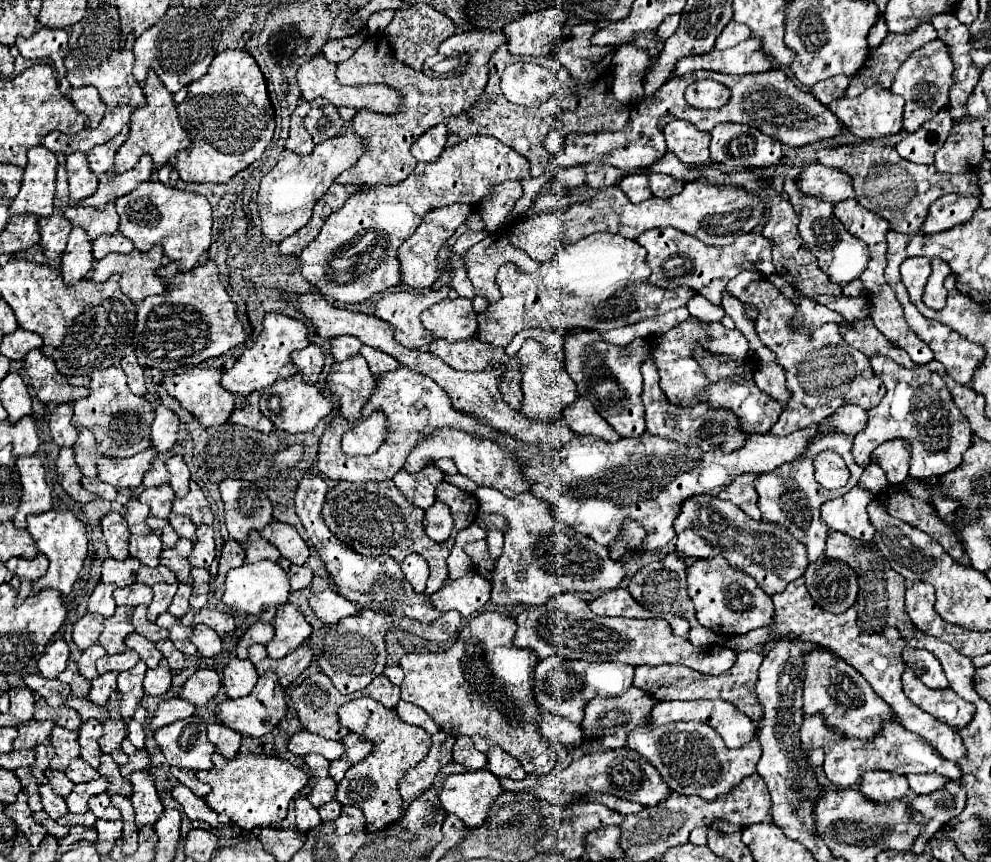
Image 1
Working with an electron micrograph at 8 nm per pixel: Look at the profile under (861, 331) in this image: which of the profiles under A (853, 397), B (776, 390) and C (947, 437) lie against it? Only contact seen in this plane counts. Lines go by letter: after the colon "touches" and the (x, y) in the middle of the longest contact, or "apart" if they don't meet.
A: touches (851, 344)
B: apart
C: touches (894, 361)

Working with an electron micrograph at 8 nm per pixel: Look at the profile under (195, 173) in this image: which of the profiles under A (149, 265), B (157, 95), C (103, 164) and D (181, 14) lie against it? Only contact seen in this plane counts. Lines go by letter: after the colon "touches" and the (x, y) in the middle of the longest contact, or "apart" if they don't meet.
A: apart
B: touches (185, 131)
C: apart
D: touches (205, 72)

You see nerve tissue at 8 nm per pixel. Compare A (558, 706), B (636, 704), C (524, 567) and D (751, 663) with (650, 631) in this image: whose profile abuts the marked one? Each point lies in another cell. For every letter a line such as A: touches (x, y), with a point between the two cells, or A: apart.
A: touches (588, 661)
B: apart
C: touches (555, 598)
D: touches (690, 667)

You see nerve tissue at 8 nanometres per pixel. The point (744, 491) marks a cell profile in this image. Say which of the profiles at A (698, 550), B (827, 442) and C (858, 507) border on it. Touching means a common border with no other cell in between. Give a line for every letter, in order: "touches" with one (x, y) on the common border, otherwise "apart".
A: touches (739, 508)
B: touches (756, 497)
C: apart

